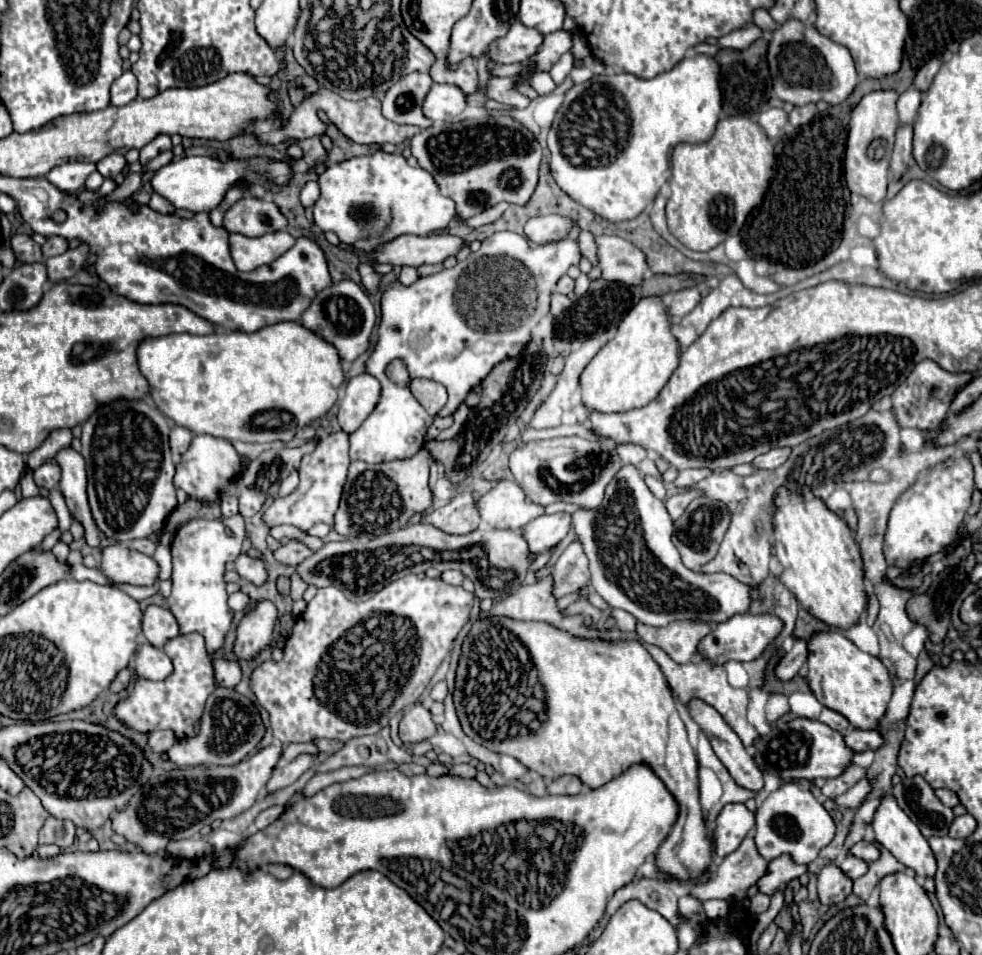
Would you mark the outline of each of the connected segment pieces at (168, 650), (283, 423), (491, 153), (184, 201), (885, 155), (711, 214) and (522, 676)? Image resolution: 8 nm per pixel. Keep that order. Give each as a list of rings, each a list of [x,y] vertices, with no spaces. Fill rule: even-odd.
[[[198,633],[178,635],[166,641],[164,653],[172,659],[174,671],[162,681],[150,681],[140,677],[134,683],[132,693],[114,705],[112,715],[128,729],[134,729],[138,733],[172,729],[176,739],[186,739],[196,735],[196,725],[200,723],[204,703],[208,695],[214,691],[214,669],[210,653],[206,651],[204,639]]]
[[[294,321],[274,323],[274,325],[268,325],[254,333],[230,331],[230,333],[202,335],[202,337],[190,335],[190,333],[172,333],[172,335],[164,335],[164,337],[146,337],[138,345],[138,365],[150,385],[150,397],[154,399],[154,403],[162,411],[162,415],[172,419],[176,425],[190,429],[196,435],[206,433],[206,435],[220,437],[226,441],[244,441],[244,443],[268,443],[268,441],[276,441],[276,439],[290,441],[298,429],[302,429],[304,425],[308,425],[314,419],[320,419],[322,415],[328,413],[328,409],[338,401],[338,387],[344,383],[344,371],[340,367],[338,353],[334,353],[334,349],[330,349],[330,345],[326,345],[326,341],[318,341],[318,337],[314,337],[314,333],[306,333],[306,329],[302,329],[302,325],[298,325]]]
[[[508,115],[464,119],[454,123],[436,123],[410,139],[410,151],[416,157],[418,165],[434,177],[434,181],[440,187],[440,193],[456,203],[458,219],[470,219],[500,201],[516,205],[528,203],[538,183],[538,165],[542,159],[542,149],[534,139],[534,135]]]
[[[184,157],[170,161],[168,165],[160,167],[154,177],[150,179],[152,189],[162,195],[166,201],[170,201],[176,209],[186,209],[192,213],[200,211],[212,211],[218,207],[230,187],[234,187],[236,181],[246,179],[248,185],[284,185],[292,177],[292,171],[288,163],[284,161],[274,161],[274,159],[248,159],[248,161],[218,161],[214,157]]]
[[[872,91],[860,99],[852,109],[848,123],[848,141],[844,157],[844,177],[852,193],[858,193],[874,203],[884,201],[888,189],[888,163],[894,147],[894,133],[898,129],[898,111],[896,111],[898,93],[896,91]]]
[[[736,115],[736,117],[726,117],[726,119],[718,121],[718,123],[720,123],[720,127],[716,127],[716,131],[714,131],[714,135],[712,135],[712,139],[710,139],[710,141],[700,143],[700,145],[678,143],[678,145],[674,147],[674,151],[672,151],[672,179],[670,179],[672,195],[670,195],[668,203],[666,203],[668,229],[670,229],[670,233],[672,233],[672,235],[674,235],[674,237],[676,237],[676,239],[684,245],[684,247],[688,247],[688,249],[692,249],[692,251],[710,251],[710,249],[714,249],[716,245],[720,245],[726,237],[730,237],[730,235],[738,235],[738,233],[740,233],[740,229],[742,229],[742,225],[744,225],[744,221],[746,221],[748,213],[750,213],[756,205],[760,205],[760,203],[762,203],[762,197],[764,197],[764,193],[766,193],[766,189],[768,189],[768,185],[770,185],[770,181],[773,176],[773,167],[776,162],[774,144],[772,144],[772,141],[766,137],[764,129],[762,129],[758,123],[754,123],[754,121],[750,121],[748,117],[742,117],[742,115]]]
[[[482,615],[470,629],[470,633],[466,635],[464,643],[462,643],[462,653],[460,653],[460,661],[458,661],[458,669],[456,669],[456,689],[454,689],[454,707],[458,713],[458,719],[462,723],[464,733],[484,745],[486,749],[494,751],[494,753],[506,753],[516,757],[522,765],[526,765],[528,769],[540,773],[542,777],[554,779],[560,777],[564,773],[572,773],[576,777],[582,777],[582,783],[588,787],[602,787],[606,781],[618,777],[620,773],[624,773],[630,765],[634,763],[648,763],[656,775],[664,781],[664,785],[670,789],[670,793],[676,797],[676,801],[680,803],[680,815],[676,825],[672,827],[670,835],[666,837],[666,841],[660,845],[658,853],[656,853],[656,863],[658,869],[672,875],[676,881],[684,883],[688,879],[696,879],[698,875],[702,875],[712,861],[712,841],[708,839],[708,831],[706,831],[706,823],[704,823],[704,813],[700,809],[700,793],[698,793],[698,759],[696,759],[696,751],[692,749],[692,745],[688,743],[688,733],[686,727],[680,719],[680,713],[676,711],[670,687],[666,683],[666,677],[662,677],[662,671],[658,669],[658,663],[650,657],[650,653],[640,645],[640,641],[602,641],[602,639],[582,639],[582,637],[574,637],[568,631],[562,631],[546,621],[516,621],[510,617],[488,617]]]

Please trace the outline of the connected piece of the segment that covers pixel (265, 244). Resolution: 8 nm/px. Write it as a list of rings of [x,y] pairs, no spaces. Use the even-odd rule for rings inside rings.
[[[274,231],[274,233],[260,235],[260,237],[246,237],[242,233],[232,233],[230,249],[232,249],[236,267],[242,271],[250,271],[286,253],[286,249],[290,249],[294,241],[296,239],[288,231]]]

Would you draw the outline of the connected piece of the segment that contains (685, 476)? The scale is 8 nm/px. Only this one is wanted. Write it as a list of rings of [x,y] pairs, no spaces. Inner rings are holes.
[[[702,467],[702,469],[684,469],[678,479],[672,483],[676,489],[684,489],[684,487],[690,487],[690,485],[696,485],[698,481],[702,481],[704,477],[708,477],[712,471],[708,467]]]

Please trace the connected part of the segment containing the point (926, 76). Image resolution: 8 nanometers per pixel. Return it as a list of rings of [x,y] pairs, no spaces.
[[[934,57],[934,59],[930,59],[924,67],[920,67],[920,71],[916,73],[916,79],[914,79],[914,83],[916,83],[916,87],[924,93],[924,91],[928,91],[928,87],[930,87],[930,83],[932,83],[932,79],[934,79],[934,75],[938,73],[938,69],[940,69],[940,59],[938,57]]]

